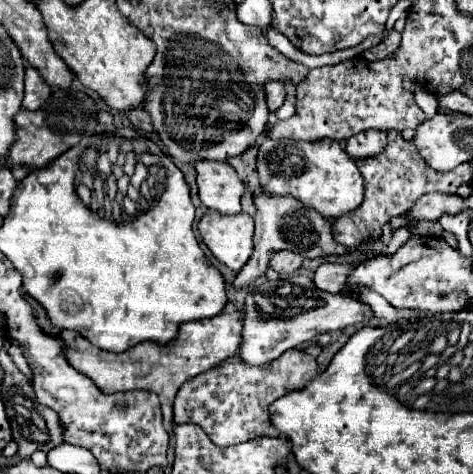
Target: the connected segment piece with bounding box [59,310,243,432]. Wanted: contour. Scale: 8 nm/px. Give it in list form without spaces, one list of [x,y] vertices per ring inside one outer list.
[[[235,310],[231,314],[217,314],[215,318],[201,320],[201,322],[185,322],[179,326],[177,338],[169,344],[157,342],[141,342],[135,348],[129,348],[121,354],[105,352],[93,346],[87,338],[83,338],[75,330],[63,330],[59,334],[67,342],[67,360],[73,368],[87,374],[101,392],[115,394],[115,392],[131,392],[131,390],[147,390],[155,392],[161,402],[163,410],[163,426],[171,432],[173,426],[173,398],[179,386],[193,376],[219,366],[227,358],[235,356],[243,344],[243,310]]]

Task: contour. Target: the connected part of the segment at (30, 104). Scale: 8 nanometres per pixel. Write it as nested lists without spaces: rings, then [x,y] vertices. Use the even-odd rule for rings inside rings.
[[[31,66],[25,70],[25,98],[23,98],[23,108],[27,110],[37,110],[41,104],[49,98],[51,88],[49,84],[39,76],[39,72]]]

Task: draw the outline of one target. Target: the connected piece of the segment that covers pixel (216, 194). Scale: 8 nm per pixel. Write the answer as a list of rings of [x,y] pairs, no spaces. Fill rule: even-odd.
[[[197,160],[197,186],[201,202],[221,214],[239,214],[241,196],[245,184],[239,180],[237,172],[227,162],[215,160]]]

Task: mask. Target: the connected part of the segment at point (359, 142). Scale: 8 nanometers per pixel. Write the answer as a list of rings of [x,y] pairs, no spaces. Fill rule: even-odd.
[[[365,130],[365,132],[351,136],[345,142],[345,150],[353,158],[375,156],[375,154],[383,152],[385,146],[387,146],[387,132],[383,132],[383,130]]]

